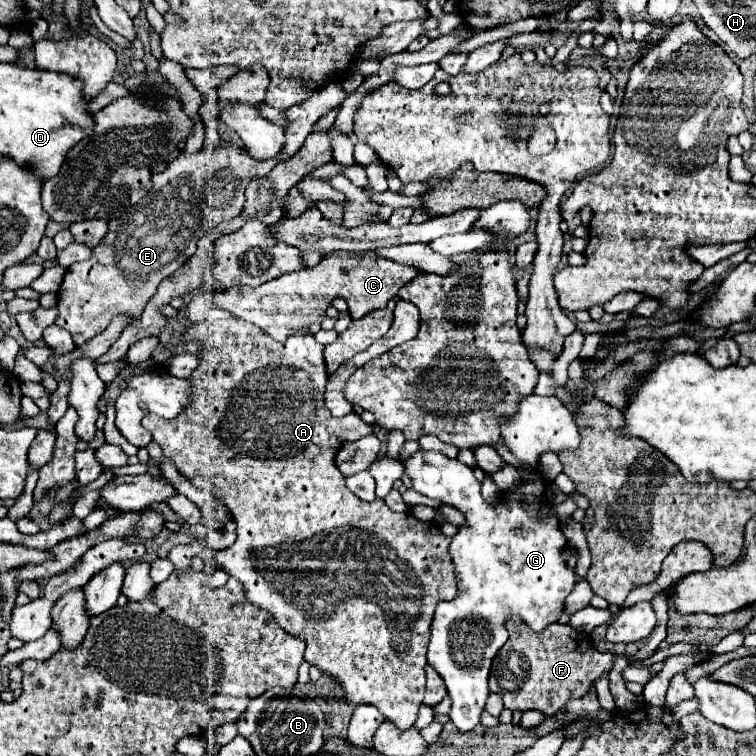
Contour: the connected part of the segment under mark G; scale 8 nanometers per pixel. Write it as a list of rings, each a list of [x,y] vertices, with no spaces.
[[[418,449],[412,457],[402,459],[402,465],[418,493],[442,499],[446,505],[456,507],[466,517],[466,527],[460,527],[458,535],[452,537],[452,543],[448,547],[454,565],[454,577],[458,583],[458,595],[452,601],[438,603],[428,645],[428,663],[440,673],[452,699],[448,717],[458,731],[466,733],[480,723],[480,715],[490,695],[490,665],[500,647],[508,641],[508,631],[504,627],[506,613],[518,613],[534,631],[546,629],[550,623],[556,623],[560,619],[564,601],[576,585],[576,573],[566,565],[562,557],[562,551],[566,549],[566,537],[560,531],[558,519],[554,515],[546,515],[546,503],[538,501],[542,499],[540,495],[546,495],[546,483],[536,469],[522,469],[522,485],[516,491],[502,493],[496,505],[488,505],[480,495],[480,485],[474,477],[474,471],[458,459],[448,459],[440,451]]]

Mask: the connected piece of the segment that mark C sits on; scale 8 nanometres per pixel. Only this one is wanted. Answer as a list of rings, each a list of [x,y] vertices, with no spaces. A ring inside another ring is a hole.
[[[338,251],[322,259],[312,269],[300,269],[272,279],[256,289],[238,285],[212,295],[216,307],[262,327],[276,341],[286,341],[296,329],[310,327],[320,317],[326,317],[326,309],[336,297],[348,303],[352,319],[360,319],[374,309],[384,309],[386,303],[398,295],[400,287],[410,283],[420,271],[414,267],[404,267],[400,263],[378,257],[374,251],[350,253]]]

